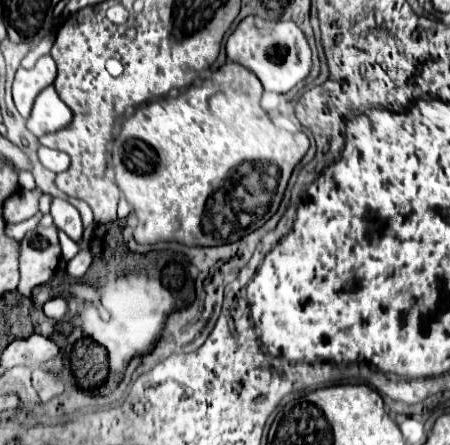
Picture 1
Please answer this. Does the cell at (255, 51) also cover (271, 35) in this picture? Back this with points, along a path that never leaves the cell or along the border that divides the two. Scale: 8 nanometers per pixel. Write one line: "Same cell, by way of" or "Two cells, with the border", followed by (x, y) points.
Same cell, by way of (263, 45)

